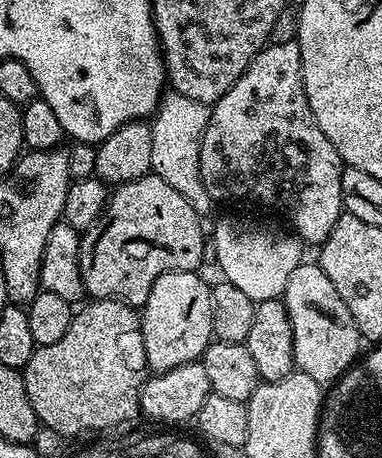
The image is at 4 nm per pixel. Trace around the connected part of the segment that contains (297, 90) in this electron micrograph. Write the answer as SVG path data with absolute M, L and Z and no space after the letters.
M296 41L266 44L255 59L251 59L247 71L235 79L235 87L214 101L211 108L210 121L203 131L199 147L199 174L211 201L245 200L266 205L289 220L288 228L306 246L319 247L323 244L343 212L343 162L339 151L331 147L331 139L319 131L315 115L311 115L303 87L301 52Z

